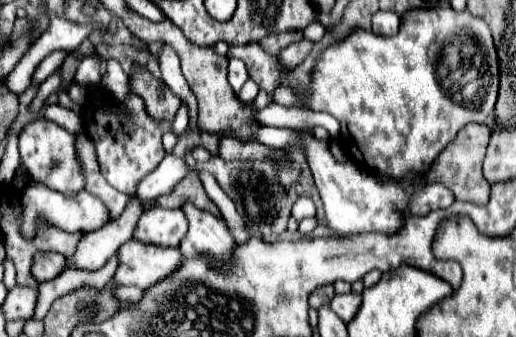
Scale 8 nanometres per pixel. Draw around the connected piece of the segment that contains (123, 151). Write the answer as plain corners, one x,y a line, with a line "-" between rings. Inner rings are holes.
129,95
125,99
125,115
117,115
117,113
105,113
107,105
103,103
105,97
95,97
93,103
89,105
89,109
85,111
85,131
87,135
93,139
95,149
97,149
97,161
101,167
103,177
107,179
107,183
122,193
134,195
137,183
149,175
165,157
165,149
161,145
161,135
165,131
185,131
189,125
189,109
187,105
183,105
175,119
157,123
153,121
147,111
145,105
141,101
141,97
137,95
-
109,137
109,139
107,139

